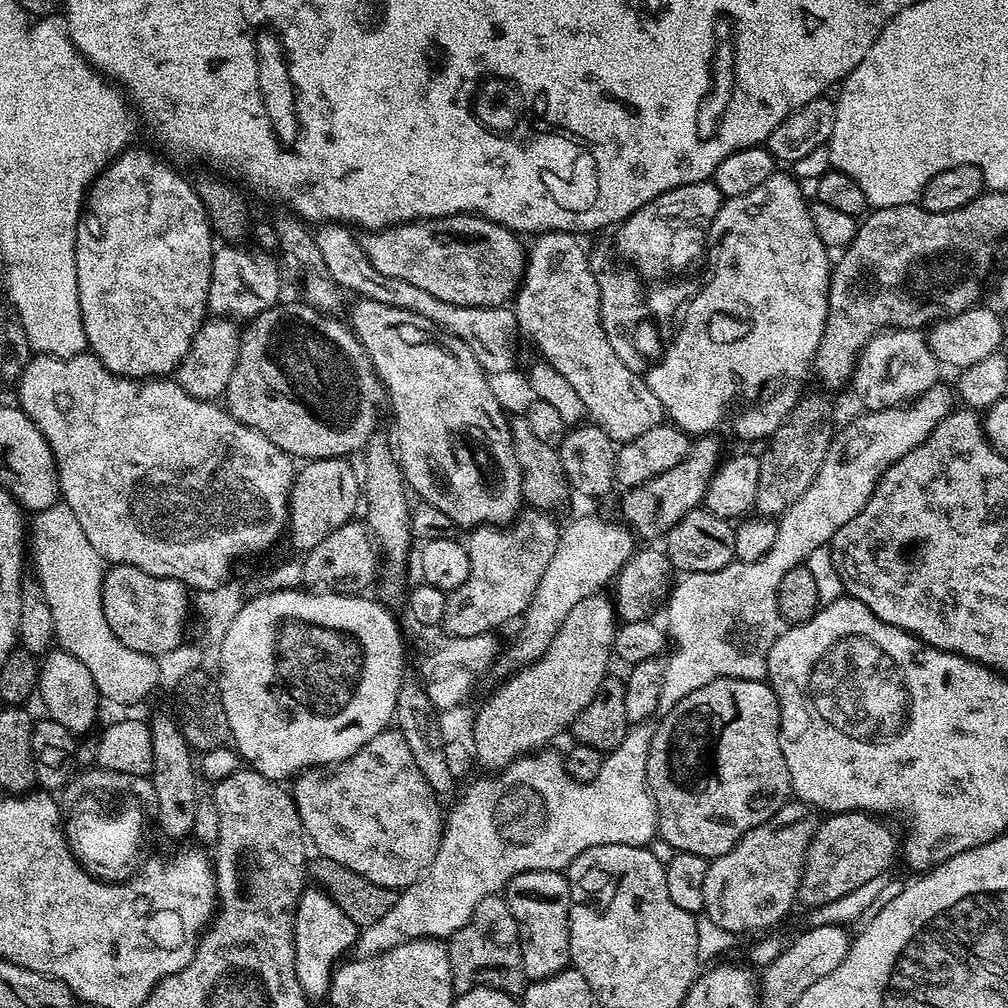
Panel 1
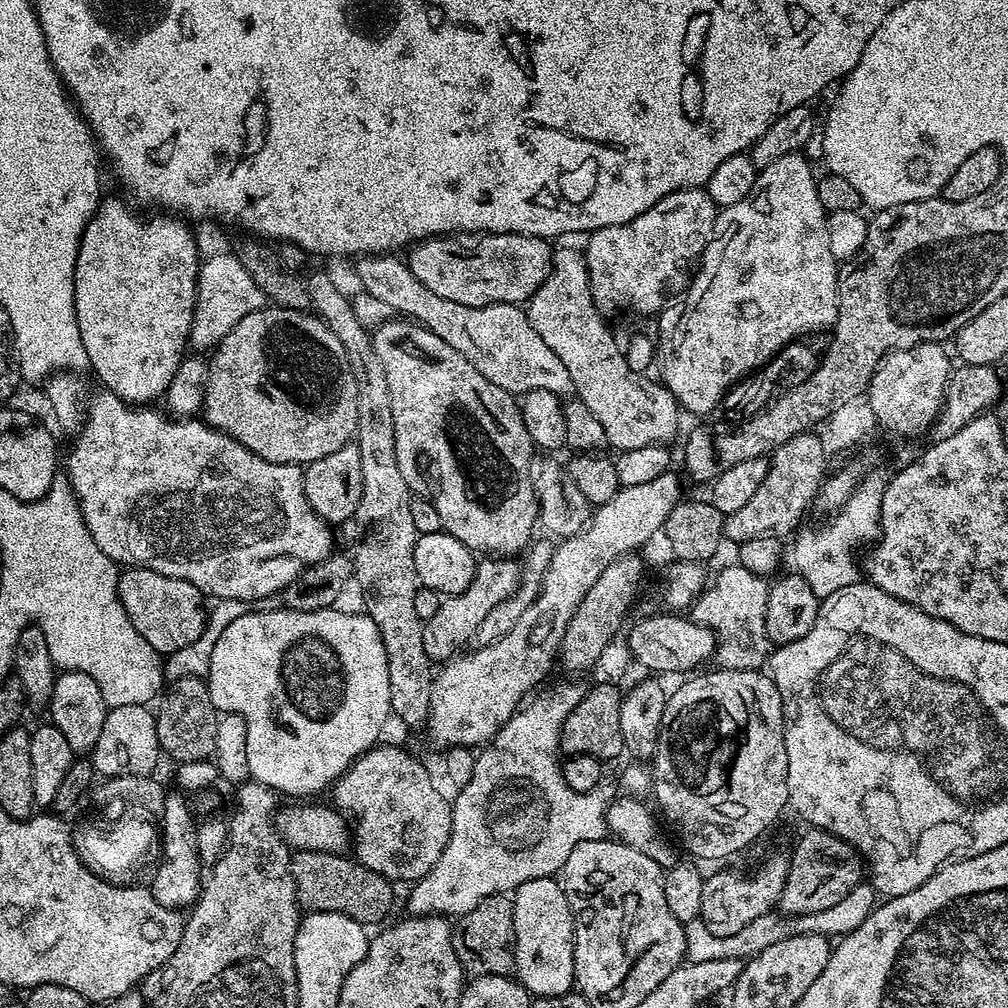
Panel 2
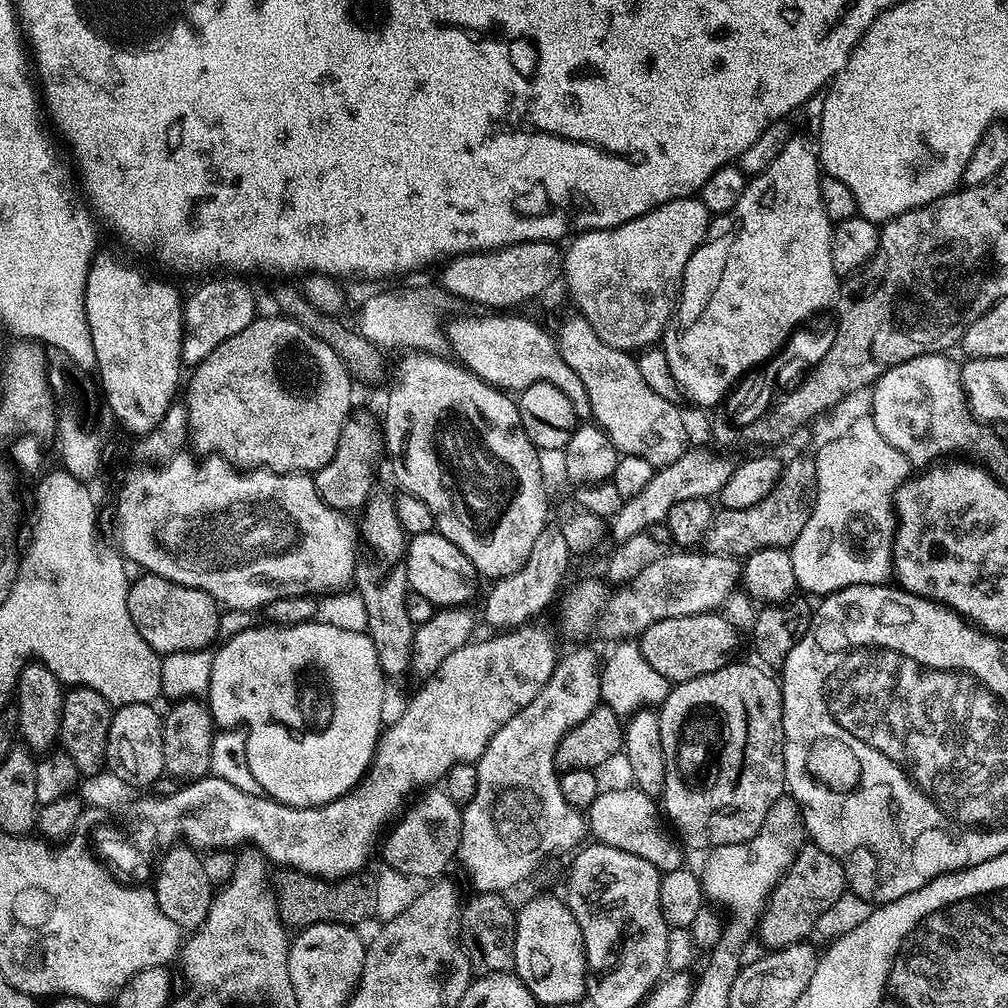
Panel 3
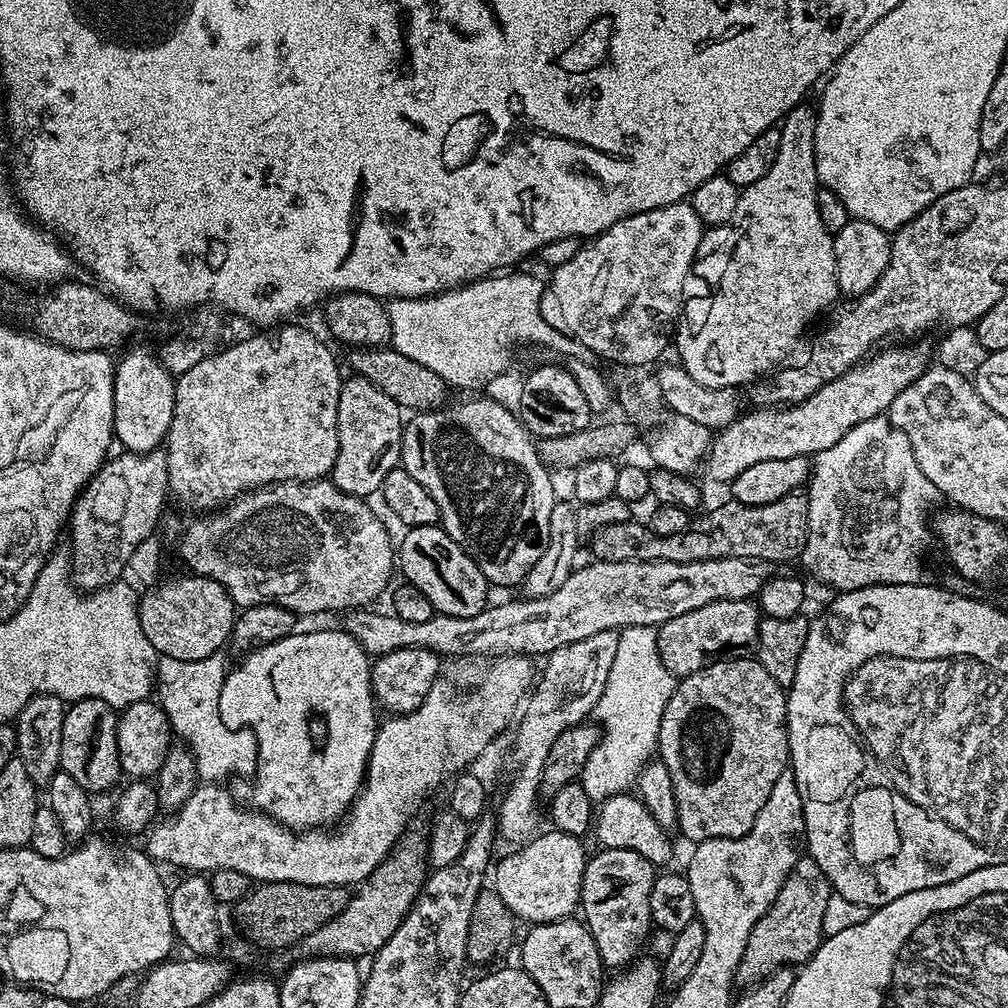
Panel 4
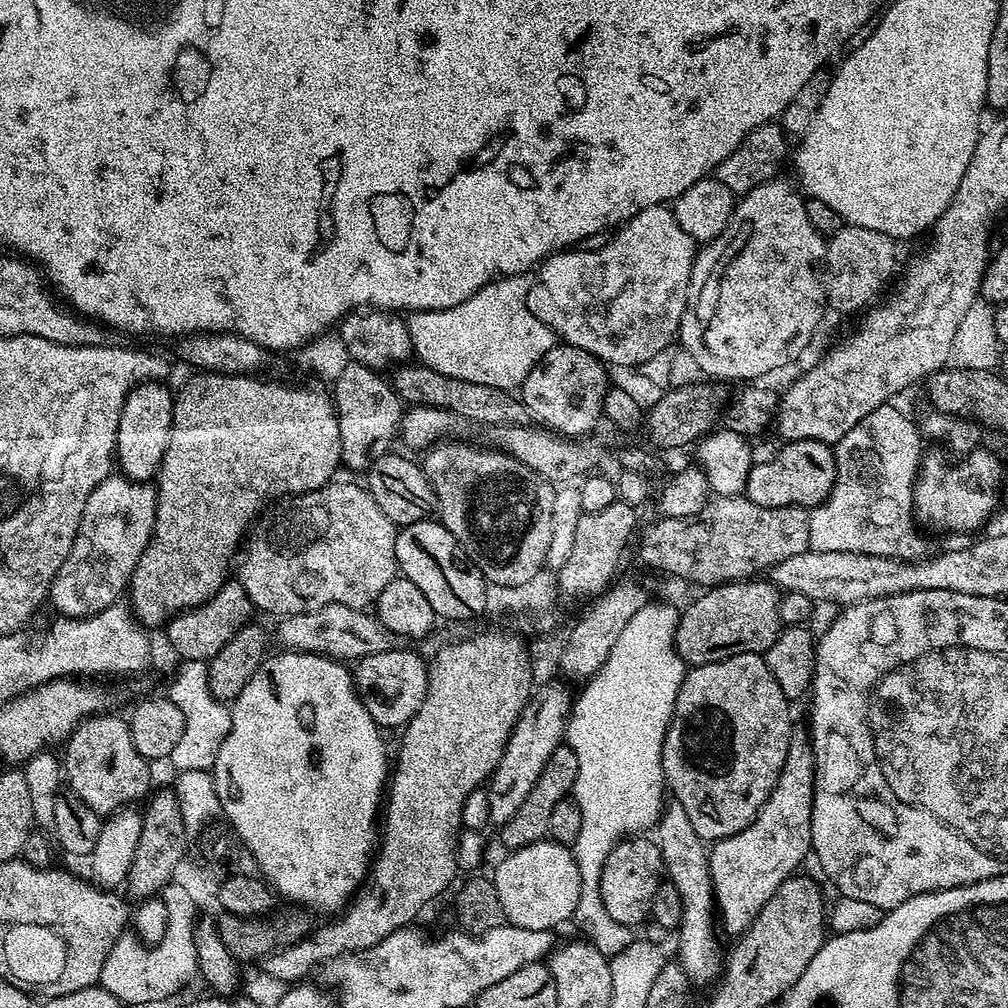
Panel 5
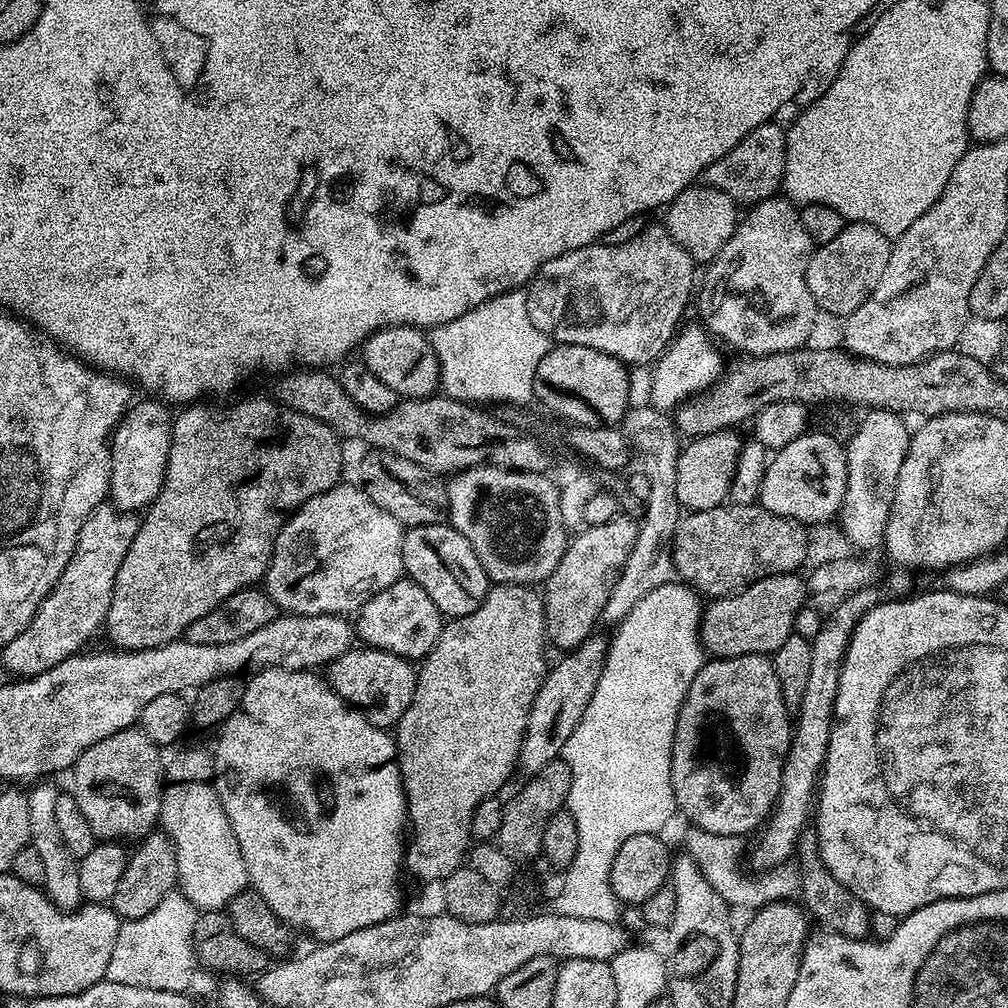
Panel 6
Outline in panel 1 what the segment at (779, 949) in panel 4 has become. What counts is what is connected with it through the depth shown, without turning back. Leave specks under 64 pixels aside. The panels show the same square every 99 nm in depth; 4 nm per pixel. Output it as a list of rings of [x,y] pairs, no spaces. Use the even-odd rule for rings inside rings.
[[[840,810],[827,820],[821,819],[814,838],[808,843],[808,853],[804,859],[804,872],[800,876],[799,903],[805,904],[805,909],[811,910],[822,906],[824,903],[833,902],[857,890],[858,886],[865,885],[870,878],[889,871],[891,864],[896,860],[896,832],[884,820],[879,820],[879,815],[868,810]]]

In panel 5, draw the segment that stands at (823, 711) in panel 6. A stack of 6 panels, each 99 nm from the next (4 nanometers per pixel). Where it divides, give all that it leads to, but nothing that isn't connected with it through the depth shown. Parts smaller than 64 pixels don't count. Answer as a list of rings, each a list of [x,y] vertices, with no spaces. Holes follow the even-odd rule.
[[[793,727],[790,746],[786,750],[786,762],[782,762],[782,774],[766,798],[762,810],[742,830],[725,840],[717,840],[708,853],[712,893],[716,896],[718,924],[732,935],[739,937],[756,920],[756,916],[774,898],[778,886],[786,878],[797,875],[800,863],[809,859],[812,852],[812,807],[814,806],[814,778],[816,759],[812,738],[807,727]]]

